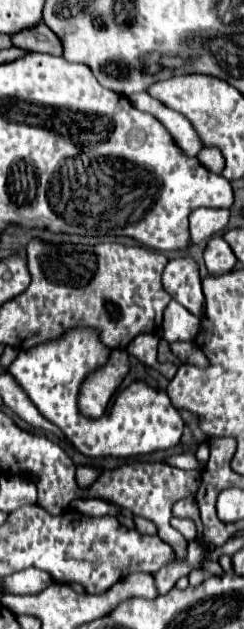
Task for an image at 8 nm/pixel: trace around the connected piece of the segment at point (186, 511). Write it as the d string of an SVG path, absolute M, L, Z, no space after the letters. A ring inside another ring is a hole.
M181 499L175 503L175 507L172 508L172 515L174 517L187 517L191 521L195 521L197 525L197 539L200 539L202 536L202 522L199 519L199 509L197 509L197 503L195 499Z

